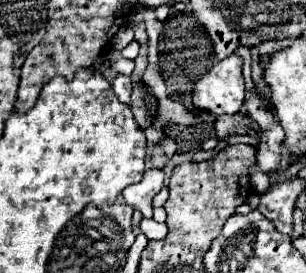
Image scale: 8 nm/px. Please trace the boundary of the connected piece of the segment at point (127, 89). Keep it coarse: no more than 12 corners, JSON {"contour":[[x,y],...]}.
{"contour":[[124,74],[112,82],[118,100],[130,106],[132,82]]}

